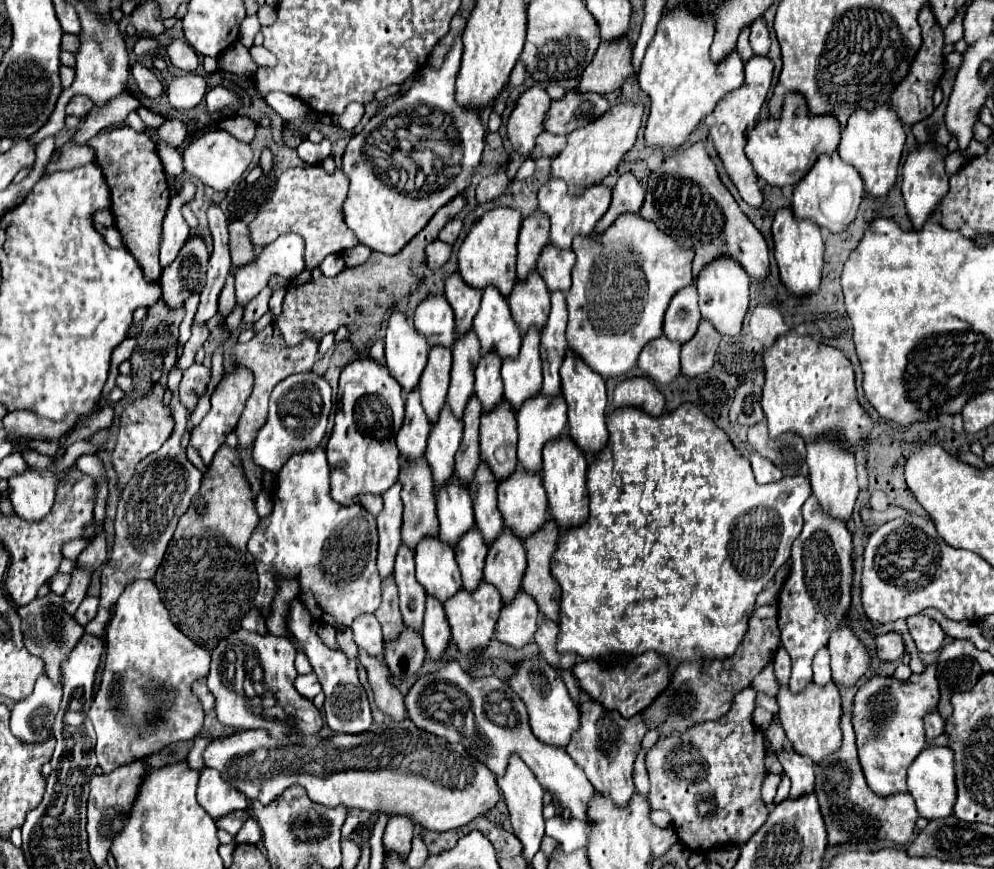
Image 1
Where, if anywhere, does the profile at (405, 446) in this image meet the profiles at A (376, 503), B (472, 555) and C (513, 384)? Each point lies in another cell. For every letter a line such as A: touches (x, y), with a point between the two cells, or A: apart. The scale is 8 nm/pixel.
A: apart
B: apart
C: apart

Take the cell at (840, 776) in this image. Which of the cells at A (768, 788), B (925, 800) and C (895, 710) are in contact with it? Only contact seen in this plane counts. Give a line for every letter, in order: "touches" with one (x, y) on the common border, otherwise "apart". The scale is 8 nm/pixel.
A: apart
B: touches (914, 803)
C: touches (862, 769)

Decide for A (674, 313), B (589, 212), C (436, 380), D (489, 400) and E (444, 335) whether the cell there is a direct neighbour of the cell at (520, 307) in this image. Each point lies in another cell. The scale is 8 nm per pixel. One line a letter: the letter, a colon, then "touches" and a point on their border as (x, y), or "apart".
A: apart
B: apart
C: apart
D: apart
E: apart

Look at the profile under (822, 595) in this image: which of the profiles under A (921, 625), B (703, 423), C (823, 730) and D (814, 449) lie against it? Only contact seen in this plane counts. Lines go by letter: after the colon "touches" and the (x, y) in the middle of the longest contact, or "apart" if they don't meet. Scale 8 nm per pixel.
A: apart
B: touches (801, 528)
C: touches (800, 691)
D: touches (823, 511)

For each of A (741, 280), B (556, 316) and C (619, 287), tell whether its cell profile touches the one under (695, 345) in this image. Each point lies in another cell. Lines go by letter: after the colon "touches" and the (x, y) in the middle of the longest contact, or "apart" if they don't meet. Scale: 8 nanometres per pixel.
A: touches (712, 327)
B: apart
C: apart

